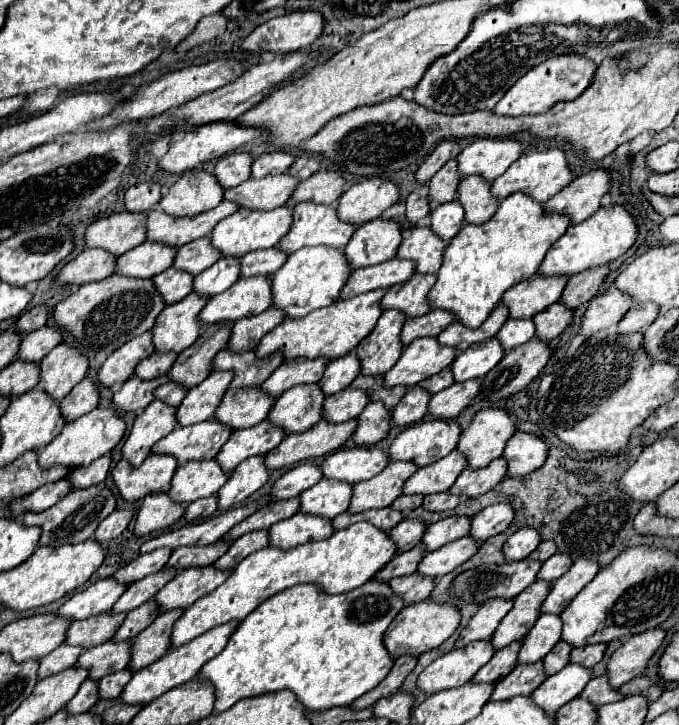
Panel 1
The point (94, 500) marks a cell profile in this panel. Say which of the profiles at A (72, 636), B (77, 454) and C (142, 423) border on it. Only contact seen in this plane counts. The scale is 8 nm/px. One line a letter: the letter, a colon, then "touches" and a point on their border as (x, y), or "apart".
A: apart
B: apart
C: apart

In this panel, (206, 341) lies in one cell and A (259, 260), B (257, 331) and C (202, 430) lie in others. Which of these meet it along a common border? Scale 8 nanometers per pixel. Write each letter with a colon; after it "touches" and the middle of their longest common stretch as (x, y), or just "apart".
A: apart
B: touches (229, 336)
C: apart

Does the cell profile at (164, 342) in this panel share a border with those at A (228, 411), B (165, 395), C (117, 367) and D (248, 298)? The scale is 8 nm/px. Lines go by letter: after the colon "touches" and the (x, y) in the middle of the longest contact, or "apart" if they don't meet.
A: apart
B: apart
C: touches (151, 341)
D: touches (198, 312)

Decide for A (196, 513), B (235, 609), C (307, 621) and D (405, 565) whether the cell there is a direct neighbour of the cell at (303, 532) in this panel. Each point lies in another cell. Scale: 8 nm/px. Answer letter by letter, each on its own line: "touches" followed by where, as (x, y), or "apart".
A: apart
B: touches (300, 544)
C: apart
D: apart

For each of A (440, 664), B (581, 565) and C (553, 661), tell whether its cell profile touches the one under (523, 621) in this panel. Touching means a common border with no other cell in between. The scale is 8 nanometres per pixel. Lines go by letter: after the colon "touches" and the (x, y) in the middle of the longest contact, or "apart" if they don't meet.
A: touches (492, 645)
B: touches (544, 598)
C: apart

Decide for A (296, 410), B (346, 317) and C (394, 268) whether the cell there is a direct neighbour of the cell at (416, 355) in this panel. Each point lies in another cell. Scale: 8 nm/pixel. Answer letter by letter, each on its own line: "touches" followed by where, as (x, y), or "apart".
A: apart
B: apart
C: apart

